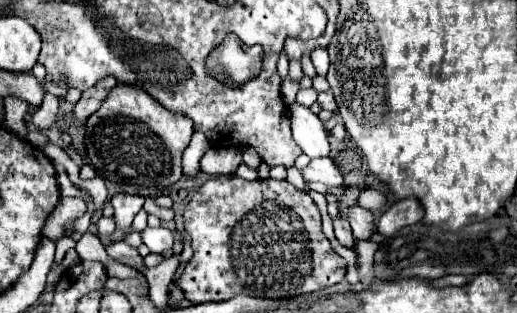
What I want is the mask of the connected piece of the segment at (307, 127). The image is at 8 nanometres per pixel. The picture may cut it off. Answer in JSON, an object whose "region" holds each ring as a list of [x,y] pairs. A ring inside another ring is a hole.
{"region":[[[290,104],[288,112],[292,122],[292,136],[296,144],[302,148],[302,152],[310,158],[328,156],[328,136],[320,118],[310,108],[304,108],[300,104]]]}

